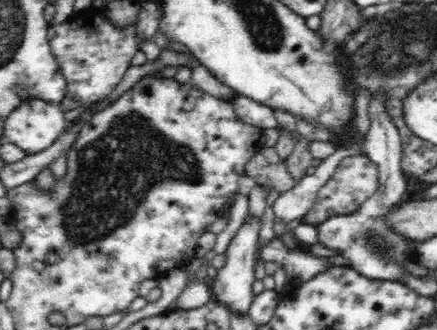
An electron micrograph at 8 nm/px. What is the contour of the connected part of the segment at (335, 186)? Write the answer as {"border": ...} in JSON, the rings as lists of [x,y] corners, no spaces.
{"border":[[[365,153],[344,157],[336,172],[328,178],[328,182],[320,188],[312,208],[300,218],[304,224],[319,224],[332,216],[344,216],[356,212],[379,187],[379,170],[377,164],[372,162]]]}

